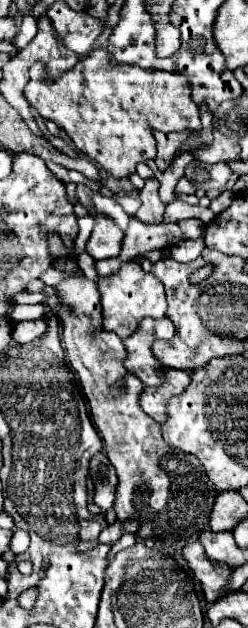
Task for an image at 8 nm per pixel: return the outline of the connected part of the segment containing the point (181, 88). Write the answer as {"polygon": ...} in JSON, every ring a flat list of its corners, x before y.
{"polygon":[[107,48,93,50,57,80,45,80,45,64,33,64,29,72,31,80,25,86,29,104,43,118,63,128,81,152,115,178,125,178,135,172,137,162,155,158,153,130,201,130,199,108,191,100,191,88,185,76,143,70,131,64,113,64]]}

